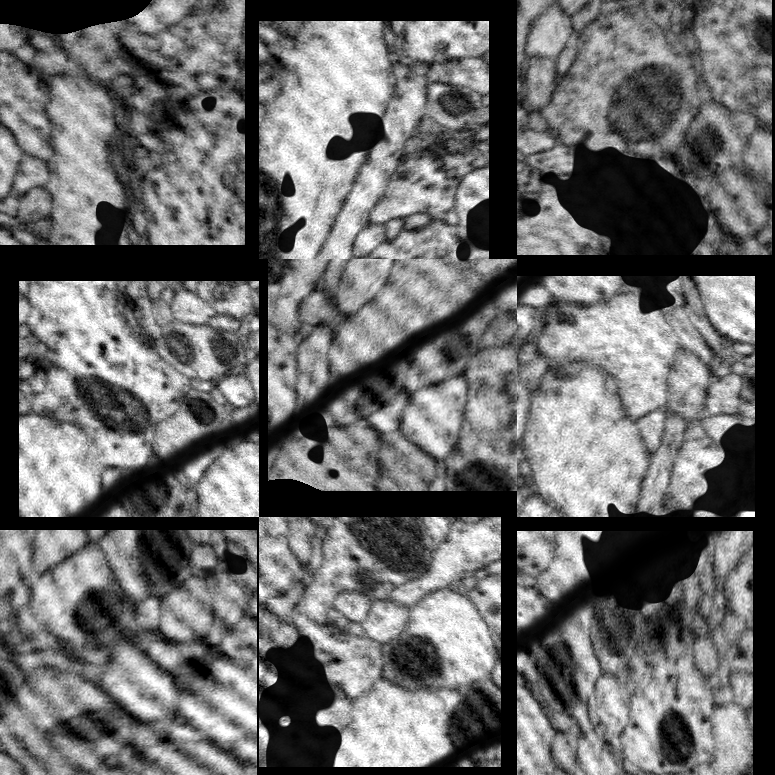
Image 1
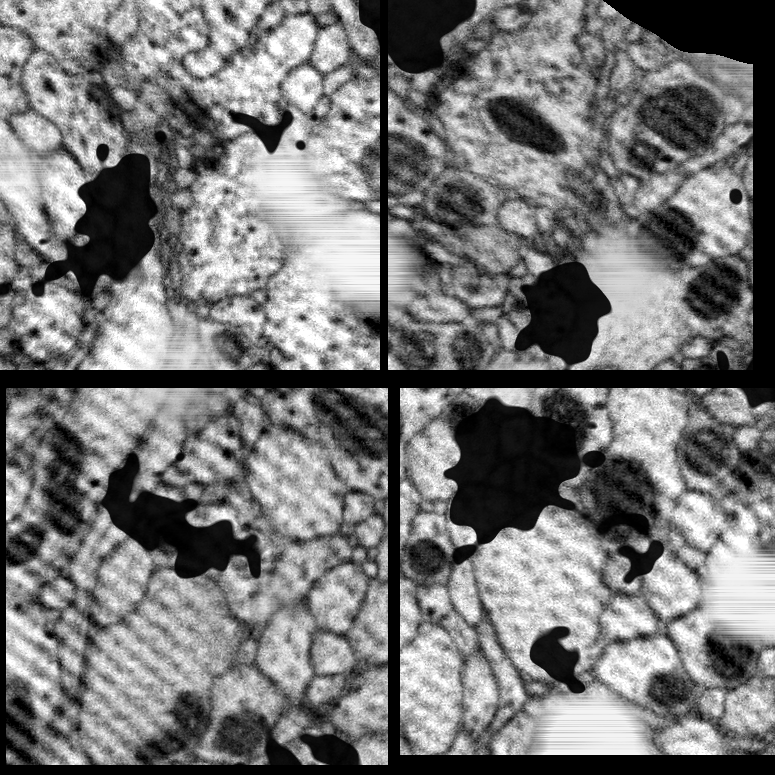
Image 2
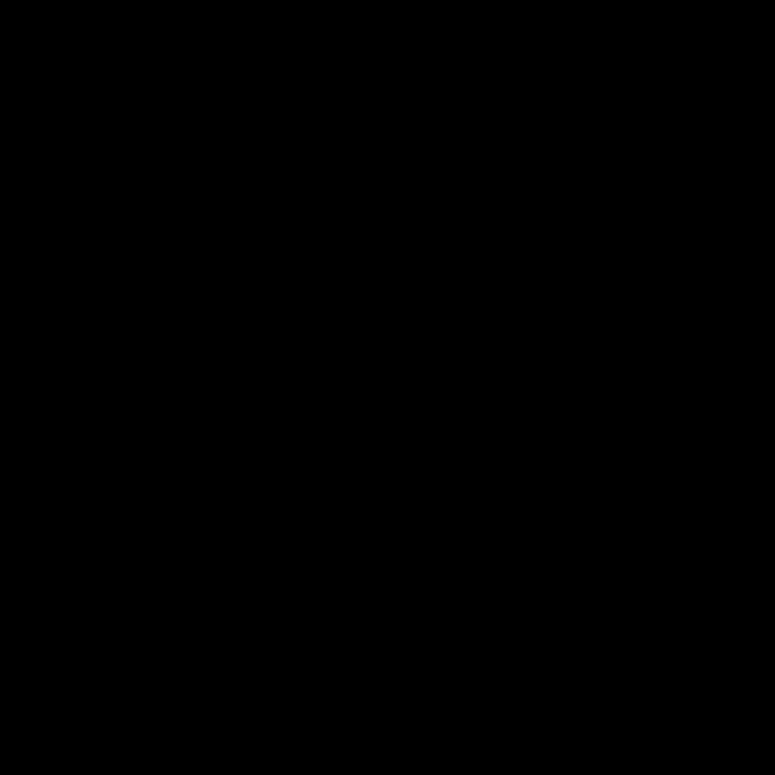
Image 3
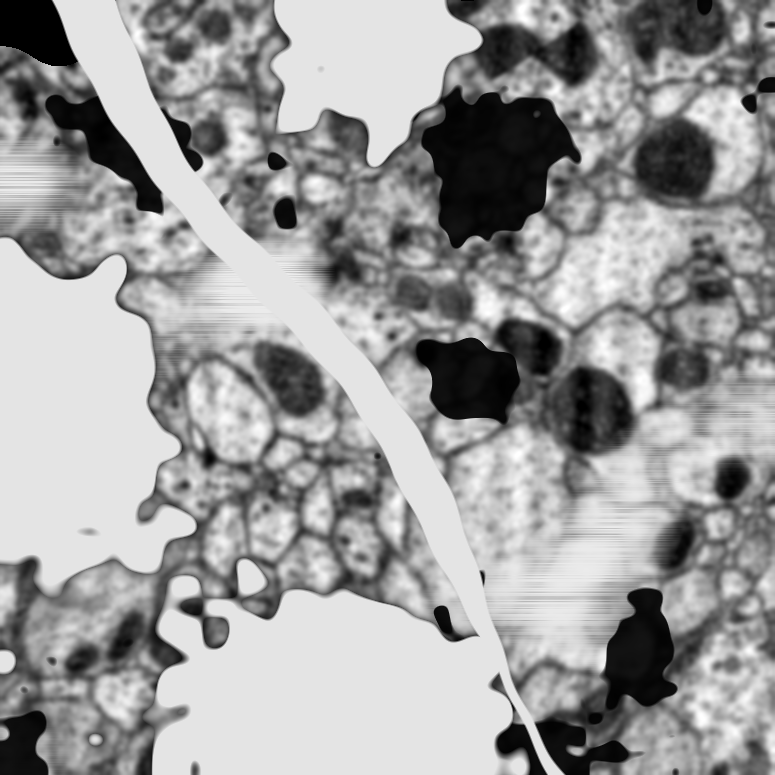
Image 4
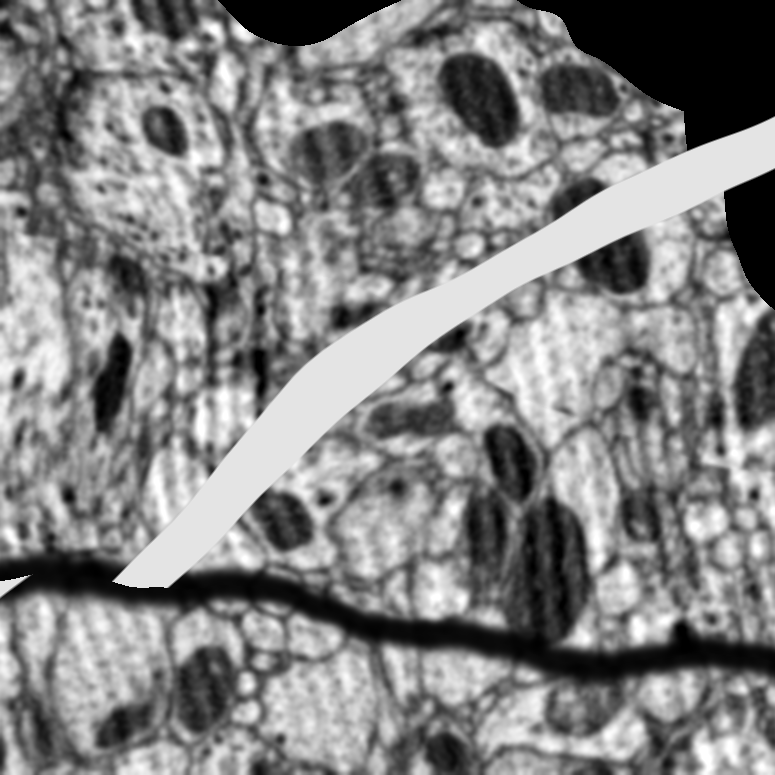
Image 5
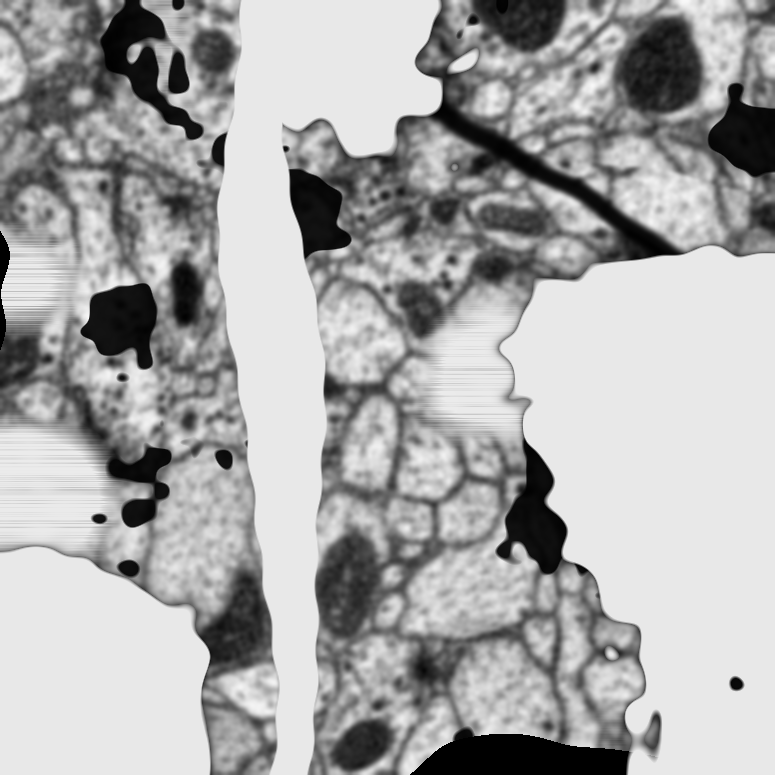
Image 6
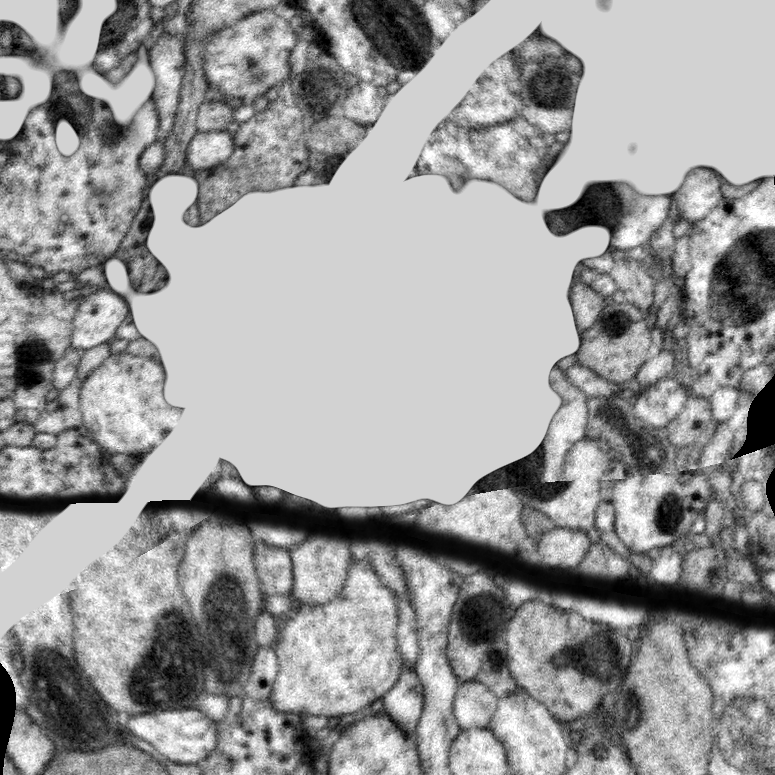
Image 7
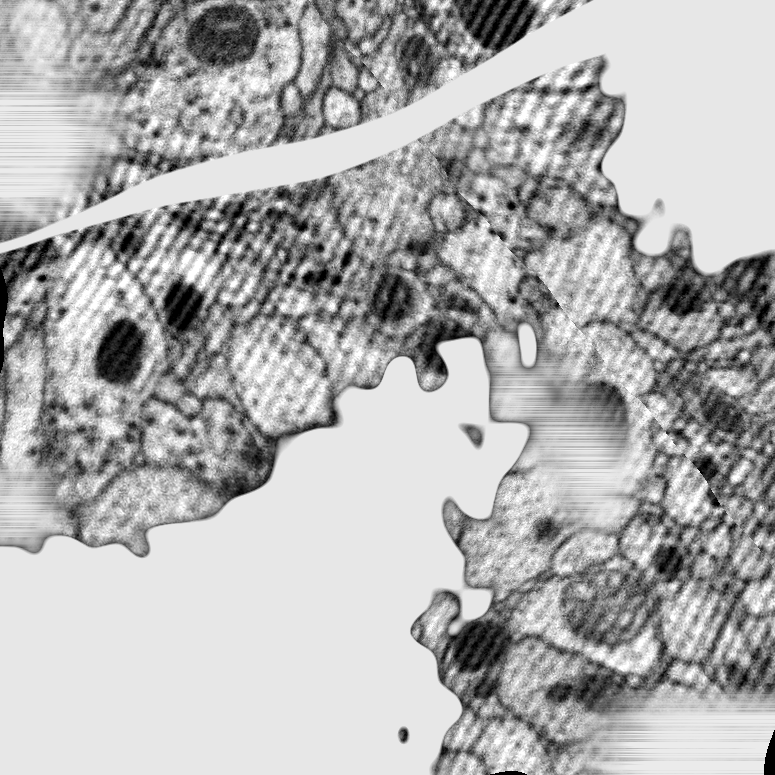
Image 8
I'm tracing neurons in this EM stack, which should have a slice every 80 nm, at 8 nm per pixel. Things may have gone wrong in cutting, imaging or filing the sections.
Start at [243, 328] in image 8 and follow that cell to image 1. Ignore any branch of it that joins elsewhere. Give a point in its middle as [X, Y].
[48, 466]

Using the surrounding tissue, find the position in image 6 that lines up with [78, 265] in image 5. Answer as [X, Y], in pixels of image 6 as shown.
[137, 226]

